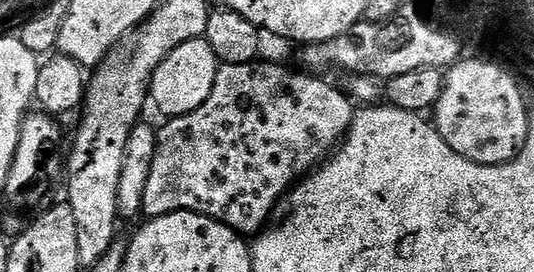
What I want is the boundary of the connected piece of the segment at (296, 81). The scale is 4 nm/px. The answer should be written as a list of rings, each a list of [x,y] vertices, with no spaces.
[[[221,64],[217,70],[215,84],[211,86],[211,94],[203,106],[191,110],[186,116],[175,116],[164,121],[165,125],[157,132],[157,149],[155,162],[151,162],[151,175],[147,177],[147,190],[143,190],[142,213],[146,217],[166,216],[175,211],[198,212],[210,216],[228,228],[234,228],[242,237],[249,238],[260,233],[270,223],[275,209],[282,203],[283,197],[304,177],[314,171],[340,145],[343,137],[353,124],[355,104],[344,91],[341,92],[333,84],[320,80],[320,75],[306,74],[304,71],[292,72],[289,68],[280,68],[277,64]]]

